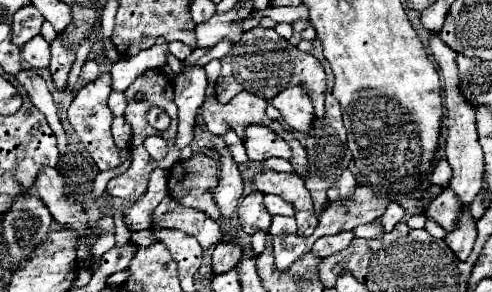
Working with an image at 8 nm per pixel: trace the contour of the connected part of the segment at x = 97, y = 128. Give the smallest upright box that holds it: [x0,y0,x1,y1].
[68,72,120,170]

